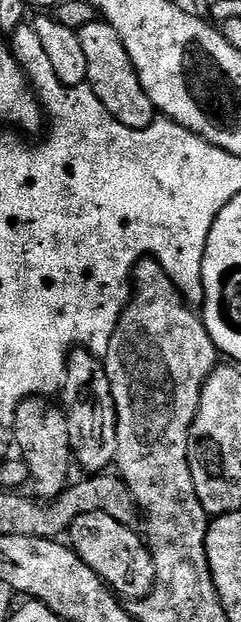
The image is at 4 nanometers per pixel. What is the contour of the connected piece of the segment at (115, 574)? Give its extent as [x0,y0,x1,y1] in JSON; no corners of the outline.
[70,514,155,601]

